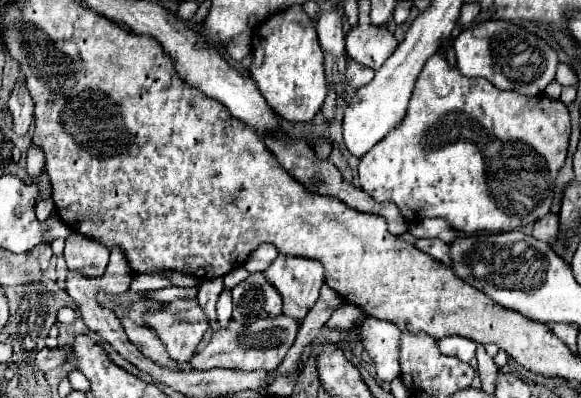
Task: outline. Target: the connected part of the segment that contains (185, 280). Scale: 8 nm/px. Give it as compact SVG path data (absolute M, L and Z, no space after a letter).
M166 272L166 276L172 280L172 282L176 282L178 286L182 286L182 288L188 288L188 286L194 286L194 282L196 282L196 278L194 276L190 276L190 274L178 274L178 272Z

